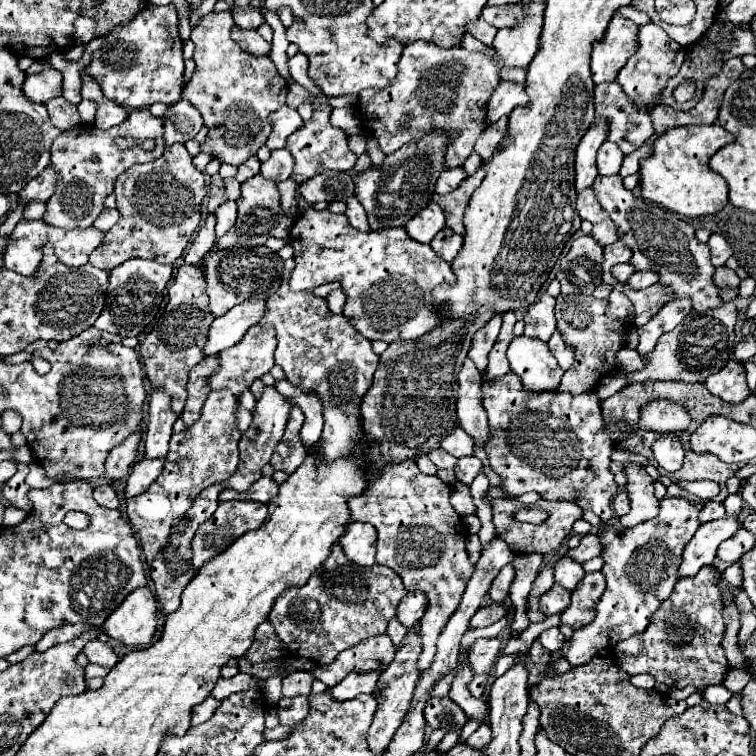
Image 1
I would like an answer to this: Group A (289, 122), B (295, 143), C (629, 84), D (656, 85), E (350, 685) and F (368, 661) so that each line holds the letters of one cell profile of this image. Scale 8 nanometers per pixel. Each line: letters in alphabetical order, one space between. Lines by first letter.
A
B
C D
E
F

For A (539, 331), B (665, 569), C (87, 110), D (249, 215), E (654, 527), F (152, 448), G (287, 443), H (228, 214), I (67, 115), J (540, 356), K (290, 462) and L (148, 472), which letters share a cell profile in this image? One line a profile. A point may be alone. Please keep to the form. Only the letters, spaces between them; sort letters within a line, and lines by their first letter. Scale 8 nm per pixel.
A
B E
C
D
F
G K
H
I
J
L

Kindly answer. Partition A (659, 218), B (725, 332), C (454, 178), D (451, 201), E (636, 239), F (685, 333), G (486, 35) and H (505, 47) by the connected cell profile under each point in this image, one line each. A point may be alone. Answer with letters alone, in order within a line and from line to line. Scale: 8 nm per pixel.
A E
B F
C
D
G
H

